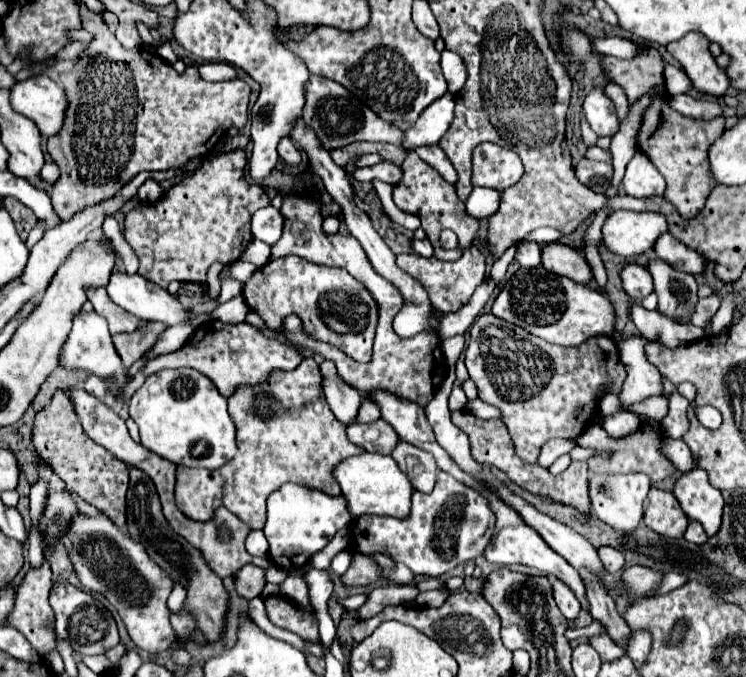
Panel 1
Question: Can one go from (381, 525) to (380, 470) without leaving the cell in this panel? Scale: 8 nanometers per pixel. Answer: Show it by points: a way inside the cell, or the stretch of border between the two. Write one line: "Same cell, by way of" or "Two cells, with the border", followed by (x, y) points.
Two cells, with the border (353, 520), (357, 519), (360, 515), (365, 514), (392, 516), (396, 519), (408, 518), (409, 514), (411, 513), (411, 510), (413, 509), (414, 491)

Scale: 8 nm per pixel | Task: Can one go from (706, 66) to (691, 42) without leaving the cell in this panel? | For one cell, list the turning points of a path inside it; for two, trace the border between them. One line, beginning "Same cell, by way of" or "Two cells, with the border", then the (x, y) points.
Same cell, by way of (699, 55)

